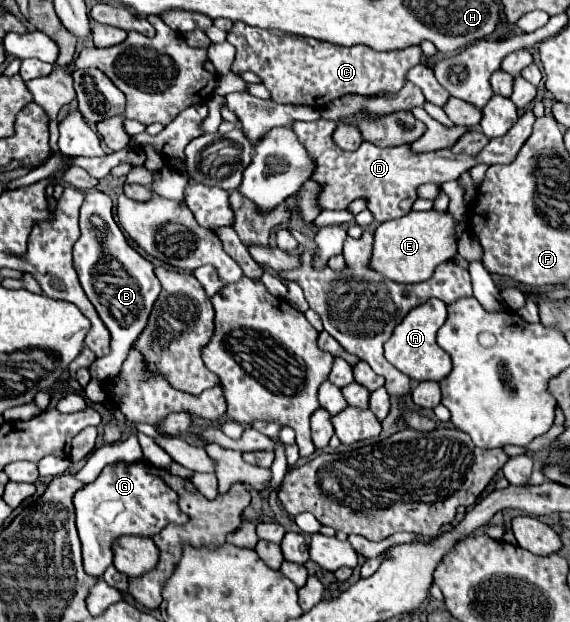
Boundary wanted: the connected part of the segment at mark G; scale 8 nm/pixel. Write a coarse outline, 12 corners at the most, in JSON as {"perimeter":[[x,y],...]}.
{"perimeter":[[118,460],[74,494],[84,570],[122,536],[186,524],[146,460]]}

